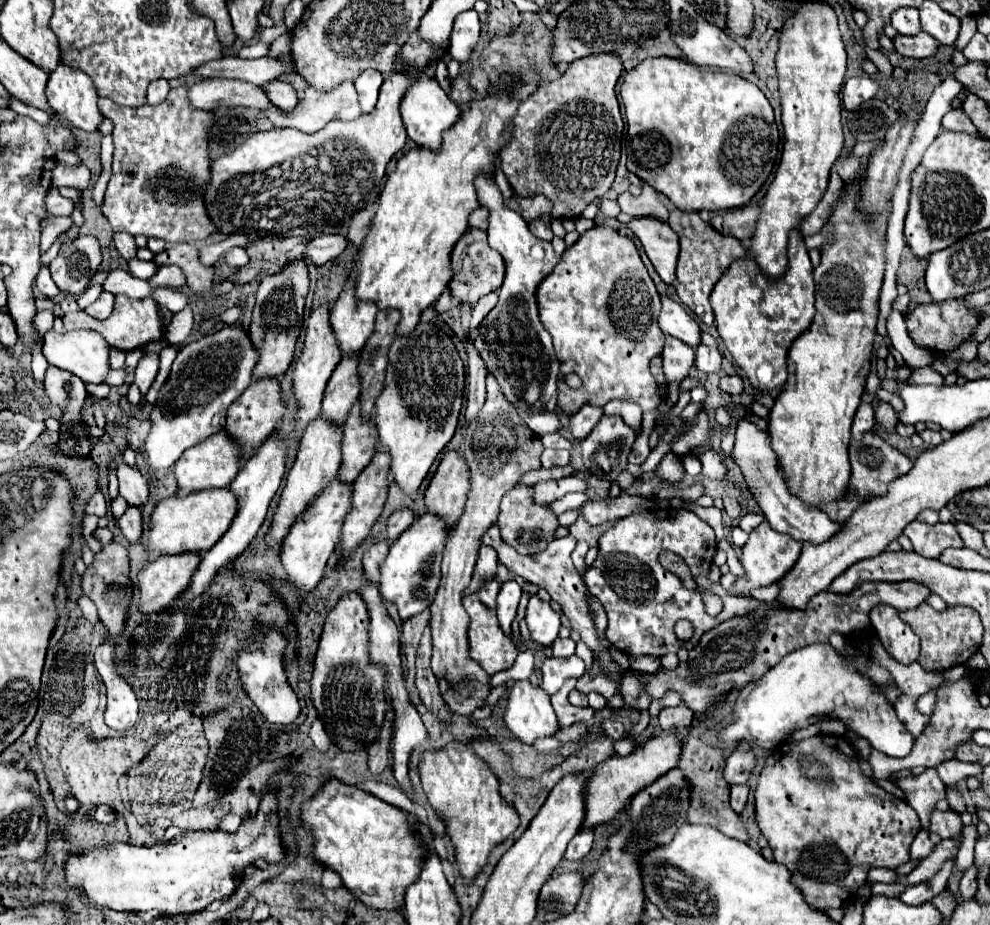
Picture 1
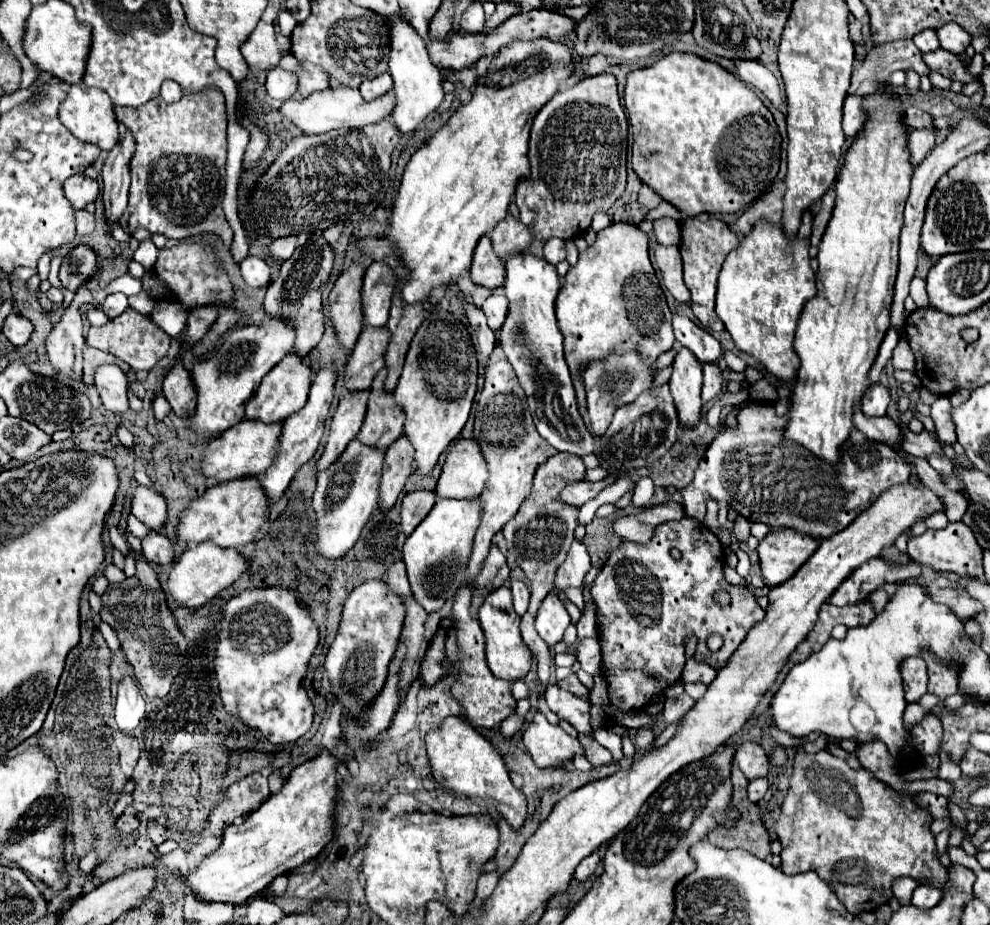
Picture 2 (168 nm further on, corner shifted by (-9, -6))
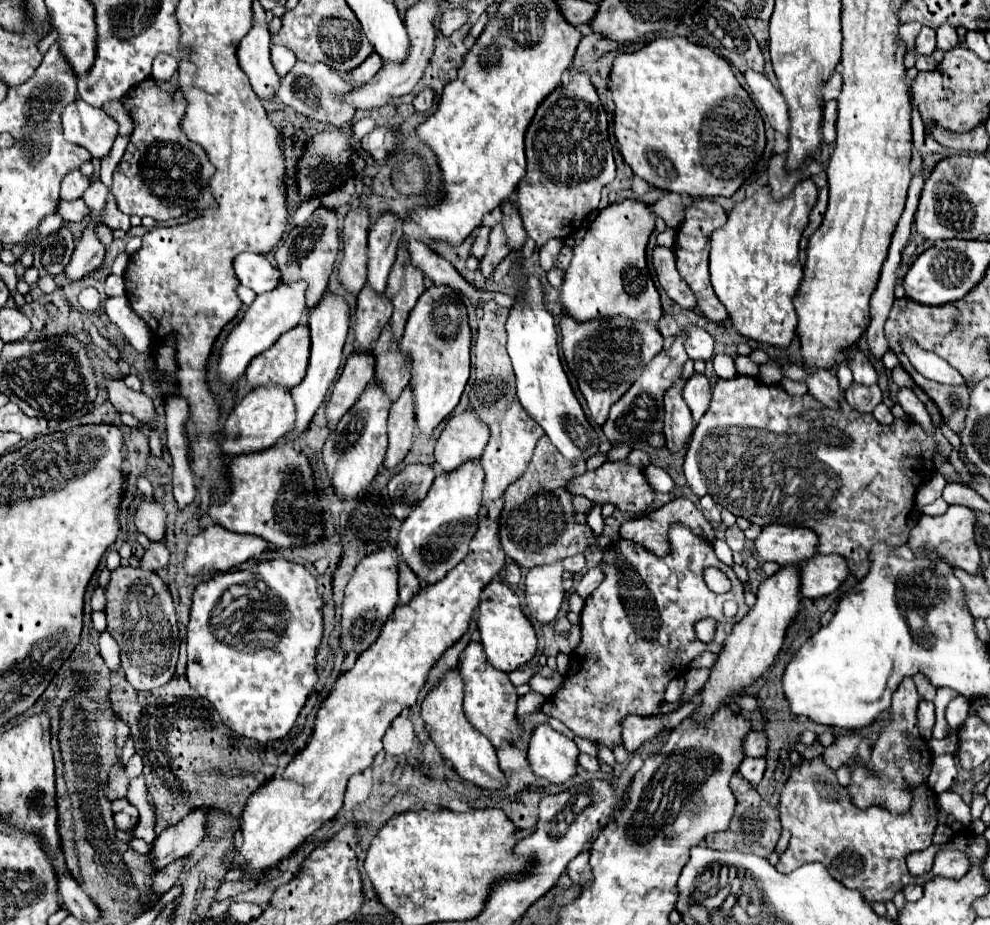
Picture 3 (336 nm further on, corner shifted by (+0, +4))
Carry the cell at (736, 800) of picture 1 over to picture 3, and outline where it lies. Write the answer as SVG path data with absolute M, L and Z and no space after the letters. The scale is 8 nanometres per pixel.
M746 757L740 767L738 767L738 773L750 781L752 785L758 785L762 781L762 775L764 775L764 769L766 769L766 759L764 757Z

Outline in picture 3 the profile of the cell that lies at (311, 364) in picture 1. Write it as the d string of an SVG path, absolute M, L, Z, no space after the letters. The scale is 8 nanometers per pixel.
M358 203L356 209L348 211L344 219L344 229L342 229L344 259L340 265L340 281L354 295L358 295L366 283L368 227L370 227L370 215L366 213L366 205Z

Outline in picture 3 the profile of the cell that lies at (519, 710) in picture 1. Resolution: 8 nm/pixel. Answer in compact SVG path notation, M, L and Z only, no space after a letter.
M550 725L536 727L528 747L528 761L534 775L544 777L554 785L562 785L576 775L578 755L576 743L554 731Z

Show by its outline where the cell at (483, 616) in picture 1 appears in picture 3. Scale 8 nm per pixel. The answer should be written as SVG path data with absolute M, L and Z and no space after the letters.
M492 579L482 591L482 601L478 607L478 629L488 661L500 671L510 673L528 663L536 653L536 631L522 613L518 595L500 579Z

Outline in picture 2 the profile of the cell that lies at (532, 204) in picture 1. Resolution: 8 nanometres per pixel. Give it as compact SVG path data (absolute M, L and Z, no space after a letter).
M509 213L503 221L499 221L493 227L493 231L487 237L491 239L499 259L503 261L503 257L509 255L509 251L527 251L529 249L529 245L533 243L533 229Z

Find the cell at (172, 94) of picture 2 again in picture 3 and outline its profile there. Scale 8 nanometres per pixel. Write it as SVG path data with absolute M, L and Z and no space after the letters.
M160 53L152 65L152 77L158 81L170 81L170 77L176 73L176 69L178 69L176 57L172 57L168 53Z

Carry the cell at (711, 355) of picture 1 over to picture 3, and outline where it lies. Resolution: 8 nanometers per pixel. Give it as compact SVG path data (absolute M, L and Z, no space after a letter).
M694 373L686 385L684 385L684 391L682 391L682 399L686 401L690 413L692 413L692 419L694 421L700 421L702 415L708 411L710 407L710 401L712 401L712 389L710 389L710 381L700 375L700 373Z

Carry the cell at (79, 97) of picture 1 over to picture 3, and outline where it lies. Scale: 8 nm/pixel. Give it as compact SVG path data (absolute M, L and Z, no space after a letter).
M80 99L70 103L62 113L64 139L92 153L92 159L102 159L110 153L118 135L118 125L102 109L96 109Z

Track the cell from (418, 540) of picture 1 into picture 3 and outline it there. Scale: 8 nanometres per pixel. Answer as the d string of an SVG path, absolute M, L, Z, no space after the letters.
M466 461L450 473L436 475L426 499L408 515L400 527L398 549L422 585L440 581L448 569L454 569L468 553L468 543L478 529L478 511L482 507L484 469L480 461Z

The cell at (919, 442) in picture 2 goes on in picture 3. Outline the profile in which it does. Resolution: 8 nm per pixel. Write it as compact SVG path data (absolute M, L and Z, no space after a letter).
M884 403L876 405L876 409L872 411L872 415L874 415L874 419L876 419L876 421L880 421L880 423L884 423L884 425L890 425L890 423L894 421L894 417L892 417L890 409L888 409Z

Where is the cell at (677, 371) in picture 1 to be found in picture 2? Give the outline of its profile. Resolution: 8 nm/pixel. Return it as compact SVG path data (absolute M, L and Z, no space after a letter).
M685 347L677 349L673 361L673 375L669 379L669 389L677 405L677 415L683 425L697 425L701 413L701 385L703 385L703 365Z

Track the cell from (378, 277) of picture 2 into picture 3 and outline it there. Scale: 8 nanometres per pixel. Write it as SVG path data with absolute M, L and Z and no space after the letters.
M384 211L370 227L368 233L368 285L374 291L386 289L386 279L390 273L390 267L396 259L398 241L402 237L402 219L394 215L392 211Z

